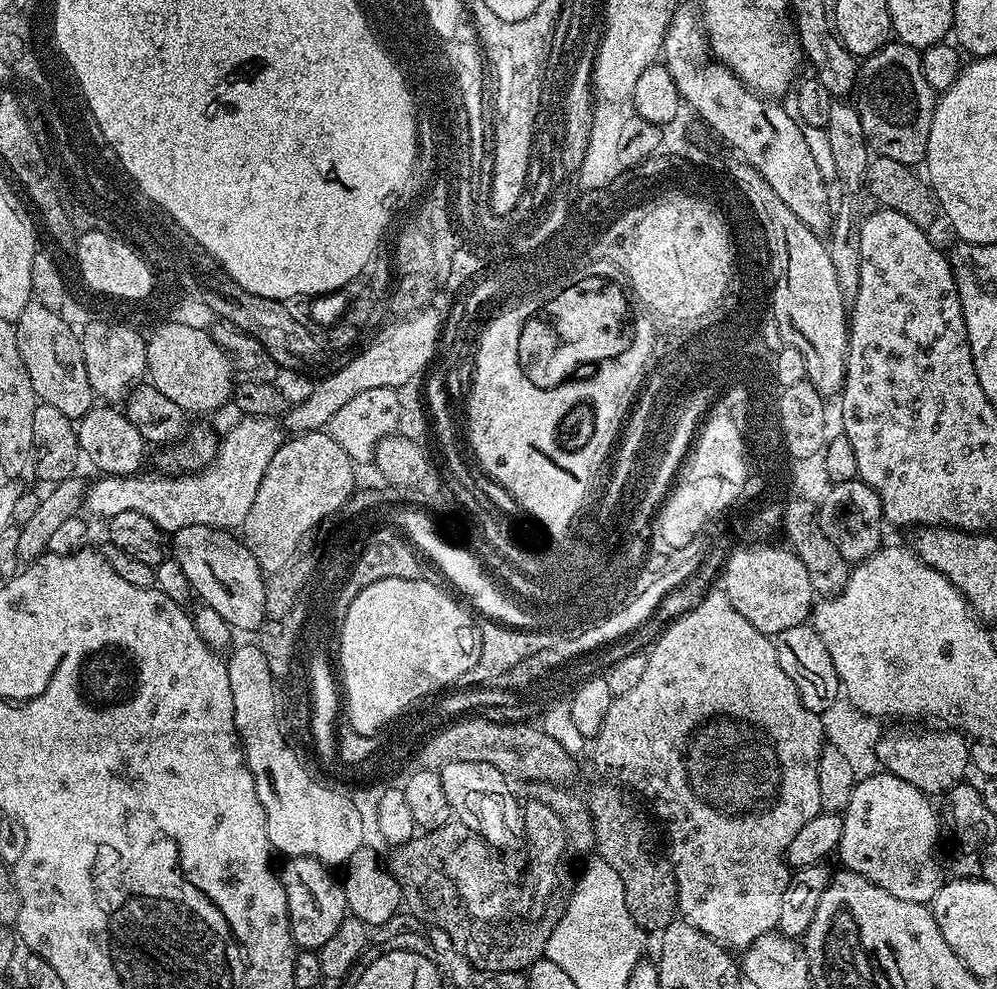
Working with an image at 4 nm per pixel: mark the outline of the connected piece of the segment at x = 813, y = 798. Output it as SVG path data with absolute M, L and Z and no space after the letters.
M722 590L709 591L693 608L665 628L655 644L647 649L646 670L642 679L624 696L613 699L606 719L602 722L602 730L594 738L596 749L592 752L592 768L607 776L617 776L634 784L645 801L652 803L656 816L668 827L668 852L672 861L672 869L676 875L676 903L678 912L689 924L702 930L711 940L716 940L729 950L743 950L758 938L776 928L778 913L782 910L782 894L786 894L786 886L790 875L790 865L786 853L794 834L810 822L820 811L818 798L818 762L820 752L826 747L823 722L817 713L812 712L801 702L798 690L790 678L786 678L786 670L778 666L778 654L775 643L763 632L759 632L726 598Z

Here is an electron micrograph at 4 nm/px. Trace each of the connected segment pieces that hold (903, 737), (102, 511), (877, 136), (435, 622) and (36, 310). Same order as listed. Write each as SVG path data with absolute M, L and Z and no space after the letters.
M924 730L928 732L885 731L877 742L877 762L883 771L910 782L929 798L943 797L970 772L970 744L956 730Z
M244 416L241 417L240 422L236 423L226 434L221 437L219 444L217 445L216 456L211 462L205 467L201 469L198 473L191 474L178 474L176 478L144 478L142 474L137 474L134 476L105 476L101 475L97 477L98 479L93 485L90 484L85 489L85 501L84 506L85 509L89 510L90 513L102 517L102 520L112 519L115 514L126 513L131 510L134 513L143 514L146 518L150 519L150 522L154 522L156 526L160 528L160 530L166 534L171 534L177 532L178 530L182 530L183 527L187 526L210 526L211 528L222 528L225 530L236 530L240 527L243 527L244 520L246 518L246 514L249 513L250 506L253 505L254 496L257 493L258 486L262 482L262 478L265 476L266 467L269 466L271 458L273 458L274 454L277 453L277 450L281 448L286 439L286 433L280 423L282 423L279 419L275 417L265 417L265 416Z
M889 42L859 65L854 107L861 118L868 147L877 156L894 158L894 162L909 166L923 165L937 99L930 82L926 82L926 74L922 74L920 52L908 44Z
M386 578L366 586L350 602L350 610L338 633L338 672L342 677L342 700L346 705L347 727L351 731L362 736L375 735L377 725L387 722L390 715L404 708L404 704L412 699L412 694L428 692L429 687L444 684L445 678L459 676L478 661L480 634L477 621L472 621L473 613L459 599L451 600L438 585L428 580Z
M39 302L28 304L14 323L18 351L22 354L22 362L26 362L26 374L30 374L30 386L34 386L37 401L55 406L66 418L79 422L94 407L80 336L68 329L69 321L62 319L60 313L46 310Z

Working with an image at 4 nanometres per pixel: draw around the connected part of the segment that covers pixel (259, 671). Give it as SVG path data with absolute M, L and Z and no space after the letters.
M244 644L241 648L231 649L232 657L227 657L226 663L230 674L230 690L234 694L234 722L236 730L240 733L240 742L244 745L244 759L248 762L248 768L252 771L254 786L258 790L258 802L266 810L266 830L277 853L281 857L305 856L321 860L329 866L347 865L348 860L365 843L360 830L365 822L359 818L355 809L356 801L352 796L344 796L342 793L325 792L308 780L308 776L301 771L299 764L293 760L293 756L284 750L280 736L277 736L276 727L273 727L273 711L277 708L277 701L273 696L273 665L268 664L268 656L256 644Z

